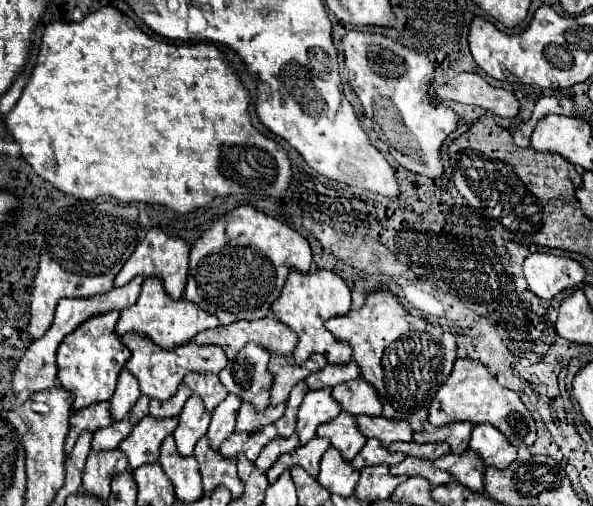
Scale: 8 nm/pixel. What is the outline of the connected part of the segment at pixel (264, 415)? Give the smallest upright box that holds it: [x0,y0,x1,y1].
[236,402,286,432]

